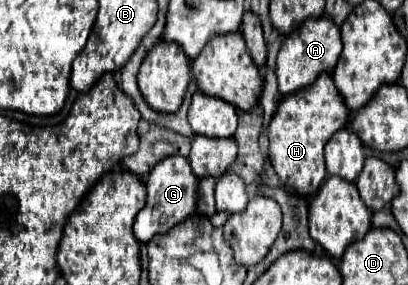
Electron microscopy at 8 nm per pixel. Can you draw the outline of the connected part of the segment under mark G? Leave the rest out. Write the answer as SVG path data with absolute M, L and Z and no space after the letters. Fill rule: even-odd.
M173 156L161 160L147 176L145 186L147 186L147 202L145 208L137 214L133 224L133 234L139 242L147 242L155 234L165 234L165 230L171 230L177 222L183 222L185 218L197 212L199 178L193 174L187 158Z

